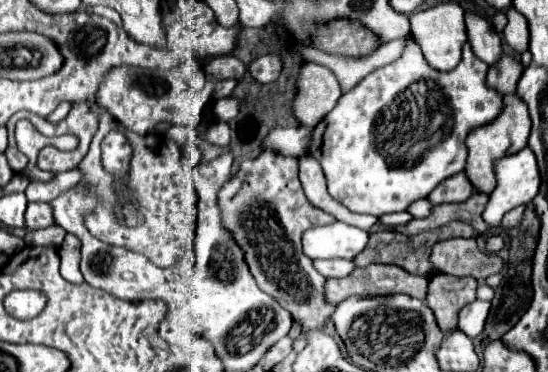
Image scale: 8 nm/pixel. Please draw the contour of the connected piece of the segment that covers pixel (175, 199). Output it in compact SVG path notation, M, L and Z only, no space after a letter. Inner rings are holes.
M100 110L100 128L92 138L90 150L82 162L84 178L80 184L92 184L94 190L102 196L102 206L90 214L90 228L96 238L108 244L116 244L128 250L134 250L138 254L144 254L150 262L156 266L168 268L176 264L186 252L194 246L196 236L196 212L198 212L198 194L192 183L192 169L198 165L202 158L202 152L195 147L191 158L184 159L181 148L177 145L176 150L169 150L171 145L176 144L167 138L158 136L158 133L150 132L144 136L128 134L128 142L132 144L132 158L128 166L128 186L136 192L134 202L138 206L138 212L142 214L142 226L126 226L120 224L116 218L116 178L108 174L102 168L102 152L100 144L108 130L120 130L118 122L114 122L114 116L106 110Z

